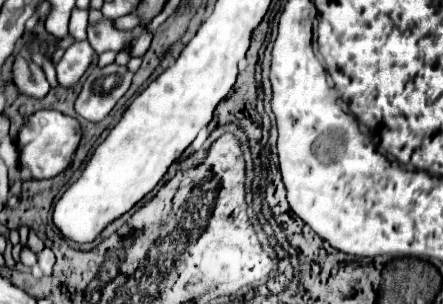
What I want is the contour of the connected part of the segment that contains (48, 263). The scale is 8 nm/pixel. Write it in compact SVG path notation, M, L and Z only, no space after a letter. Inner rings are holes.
M44 248L40 254L38 254L38 266L40 270L44 272L44 276L52 276L52 270L54 270L54 252L50 248Z

